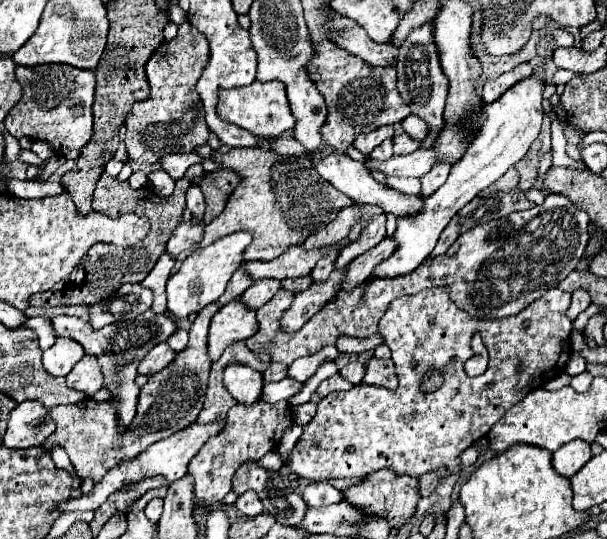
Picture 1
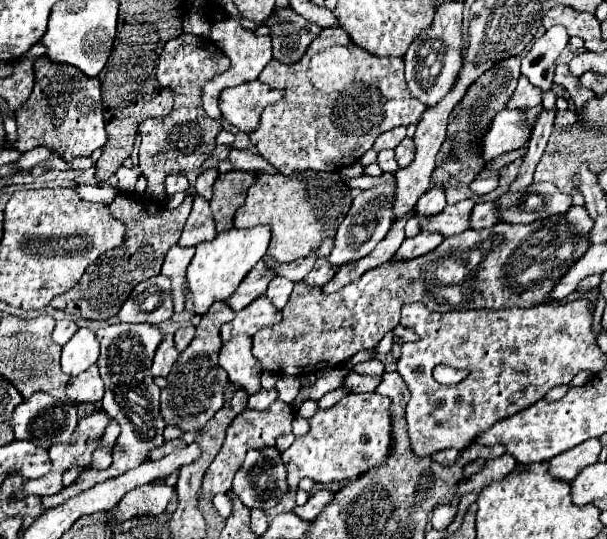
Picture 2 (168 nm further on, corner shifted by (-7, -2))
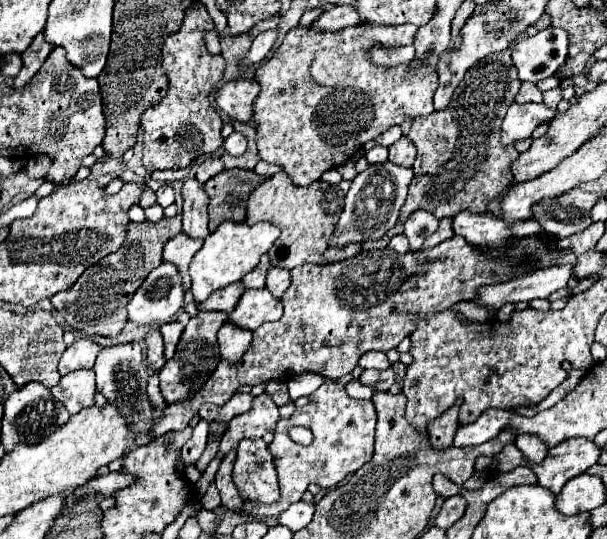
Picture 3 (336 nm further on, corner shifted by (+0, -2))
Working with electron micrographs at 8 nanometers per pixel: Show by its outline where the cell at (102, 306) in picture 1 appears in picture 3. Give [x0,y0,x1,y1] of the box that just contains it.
[128,263,182,325]

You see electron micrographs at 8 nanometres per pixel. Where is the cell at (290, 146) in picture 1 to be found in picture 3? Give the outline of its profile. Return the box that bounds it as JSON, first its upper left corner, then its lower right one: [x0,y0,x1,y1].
[252,24,438,187]

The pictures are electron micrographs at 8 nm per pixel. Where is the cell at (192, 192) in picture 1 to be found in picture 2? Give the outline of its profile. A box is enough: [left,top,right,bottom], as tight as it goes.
[195,167,219,201]

